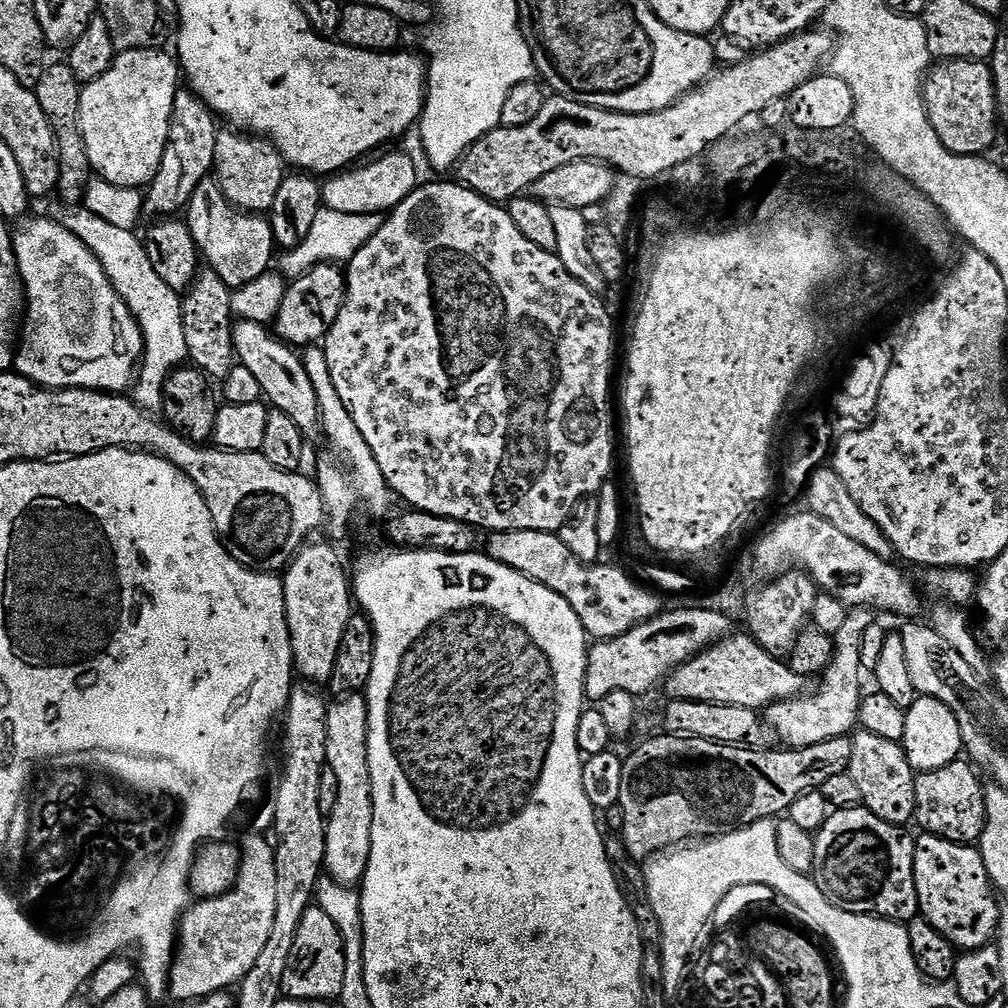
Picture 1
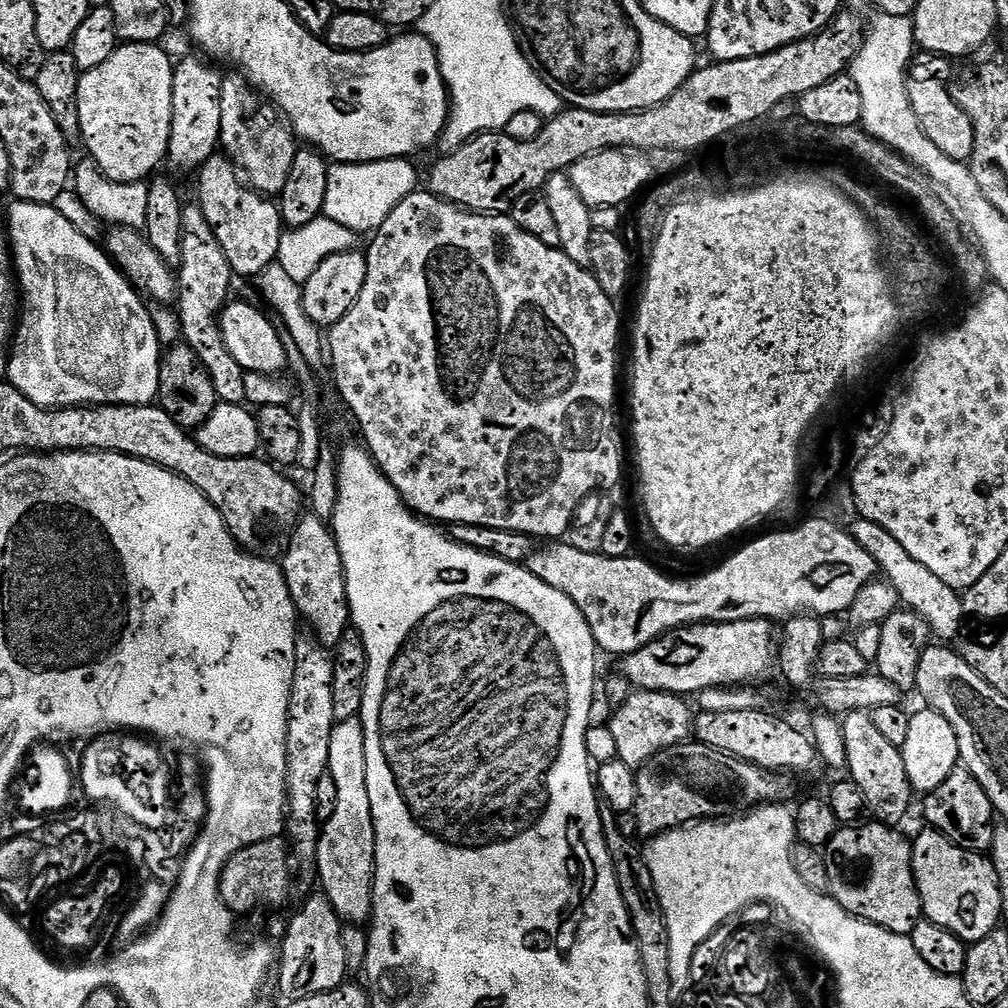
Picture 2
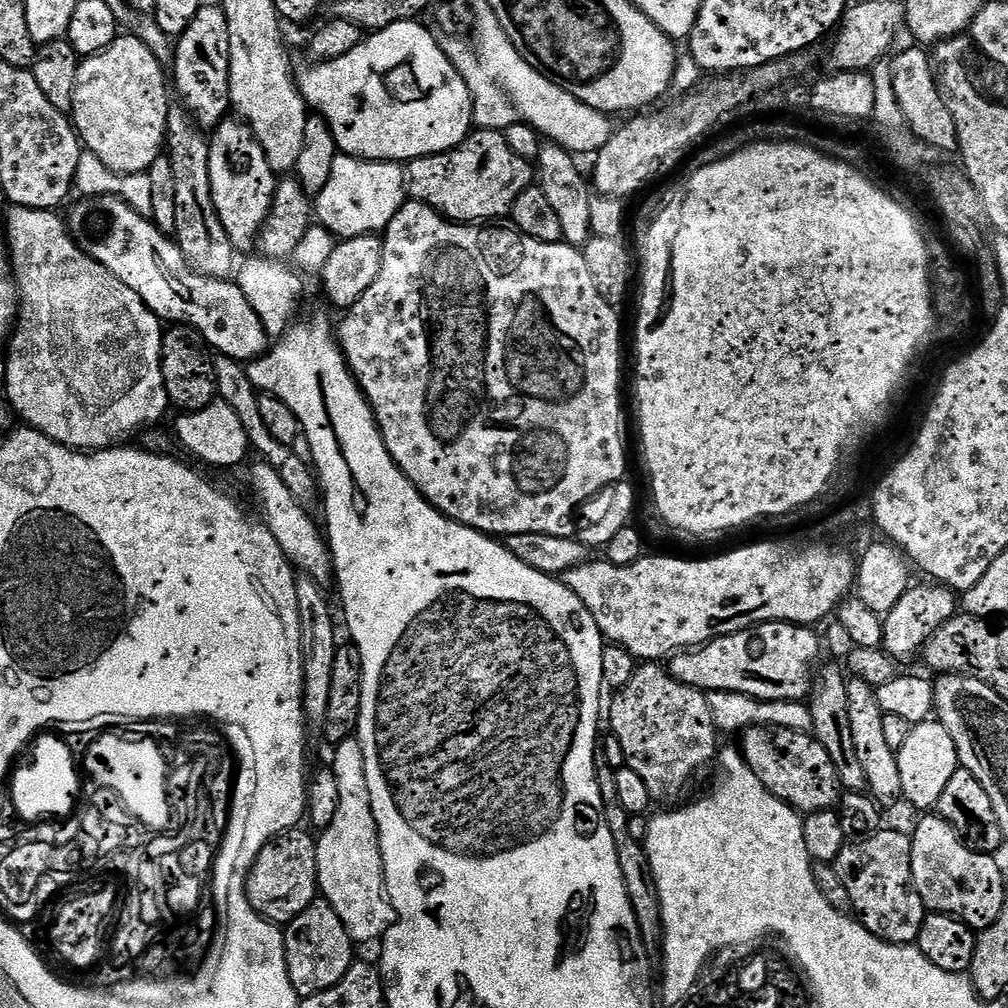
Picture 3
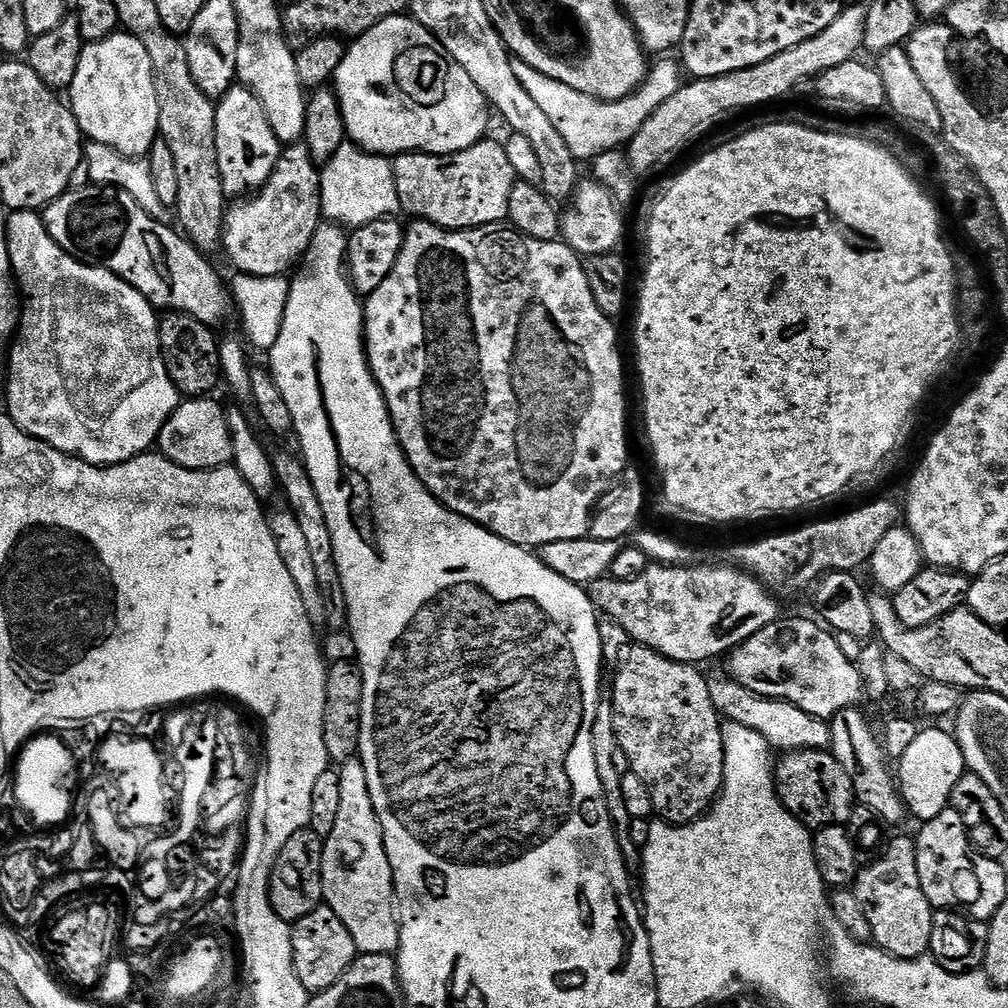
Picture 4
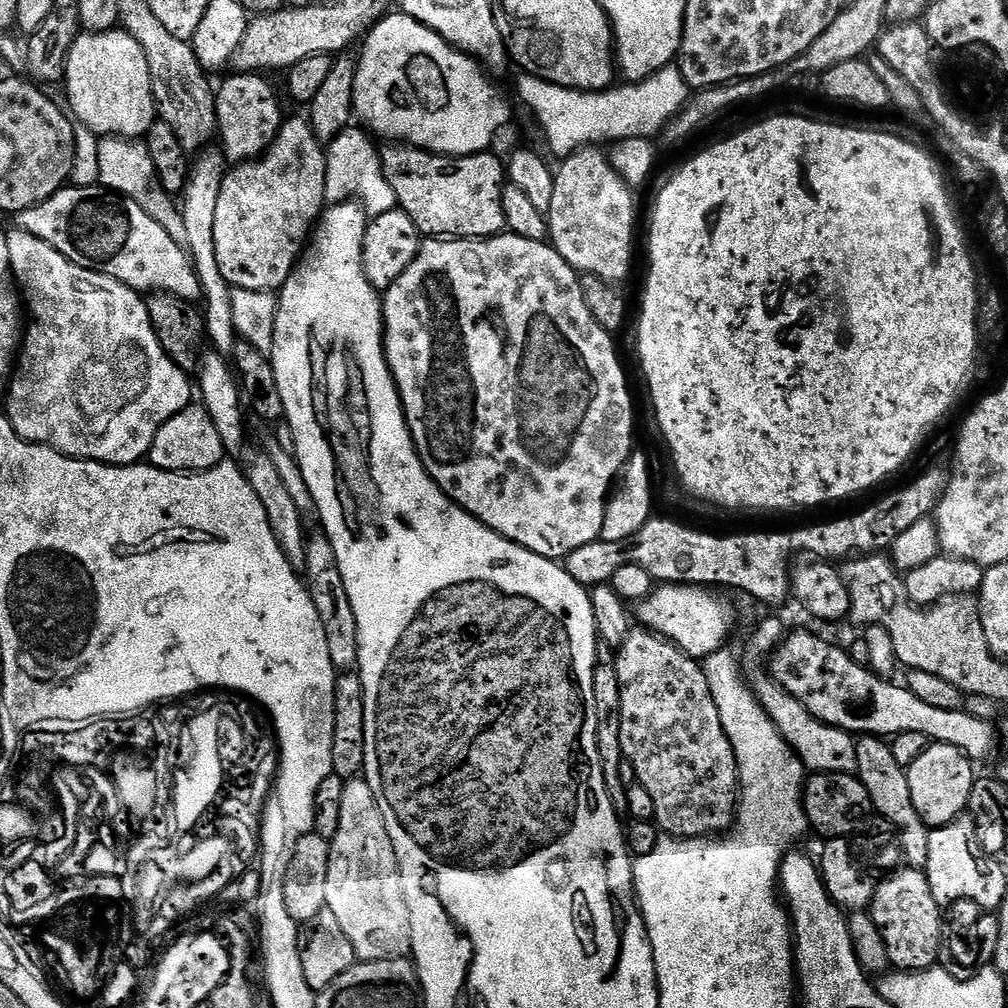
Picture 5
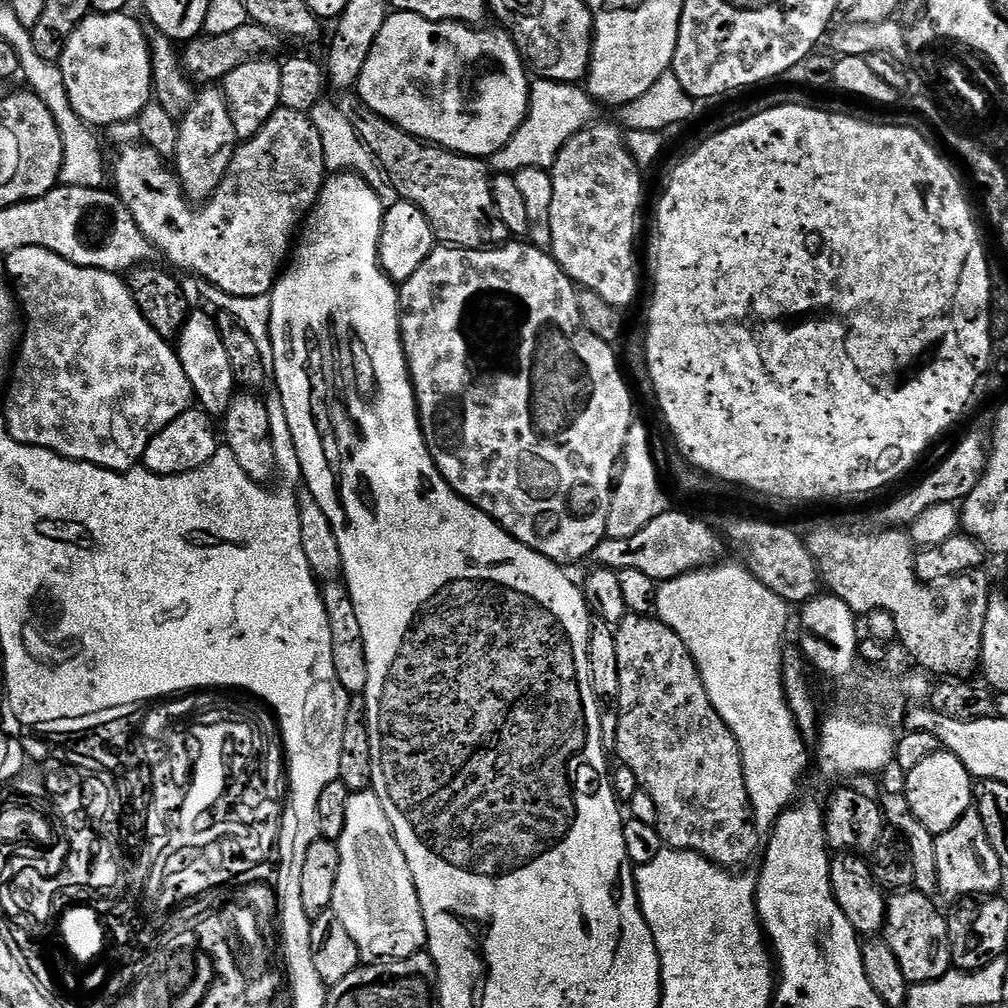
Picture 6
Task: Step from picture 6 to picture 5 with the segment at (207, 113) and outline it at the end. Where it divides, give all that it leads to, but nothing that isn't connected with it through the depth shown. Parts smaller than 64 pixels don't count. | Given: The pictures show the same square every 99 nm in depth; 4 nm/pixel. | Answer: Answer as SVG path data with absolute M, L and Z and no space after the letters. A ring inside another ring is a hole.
M219 147L211 148L201 151L191 161L188 181L182 193L184 204L182 202L180 214L186 222L189 243L186 251L192 258L196 273L200 275L203 303L208 303L206 306L203 305L202 315L209 343L220 355L230 356L236 348L238 339L238 333L234 326L234 310L230 306L232 288L226 282L225 276L222 275L222 270L219 269L218 250L214 248L214 218L218 214L218 198L226 175L226 161L223 151Z

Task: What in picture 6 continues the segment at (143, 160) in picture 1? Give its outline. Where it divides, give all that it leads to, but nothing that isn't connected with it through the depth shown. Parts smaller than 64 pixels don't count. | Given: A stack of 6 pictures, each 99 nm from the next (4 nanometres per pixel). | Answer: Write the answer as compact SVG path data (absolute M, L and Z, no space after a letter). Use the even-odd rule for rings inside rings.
M124 12L114 14L90 14L70 34L59 58L66 94L70 94L70 106L89 126L109 126L112 123L135 120L141 110L153 99L152 53L148 50L149 37L144 36L140 24L134 17Z

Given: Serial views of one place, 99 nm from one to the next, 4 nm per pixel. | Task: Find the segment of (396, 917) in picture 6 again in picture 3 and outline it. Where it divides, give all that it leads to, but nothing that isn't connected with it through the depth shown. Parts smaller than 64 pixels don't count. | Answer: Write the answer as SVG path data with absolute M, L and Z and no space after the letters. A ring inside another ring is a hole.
M349 738L335 745L330 761L334 778L338 778L338 810L334 814L334 822L319 833L316 842L318 858L318 874L316 883L318 892L328 905L338 914L342 926L346 926L348 937L357 945L379 941L390 923L390 905L388 893L384 891L384 863L380 853L380 835L376 819L372 813L370 802L370 786L366 782L366 762L362 758L362 746L359 739Z

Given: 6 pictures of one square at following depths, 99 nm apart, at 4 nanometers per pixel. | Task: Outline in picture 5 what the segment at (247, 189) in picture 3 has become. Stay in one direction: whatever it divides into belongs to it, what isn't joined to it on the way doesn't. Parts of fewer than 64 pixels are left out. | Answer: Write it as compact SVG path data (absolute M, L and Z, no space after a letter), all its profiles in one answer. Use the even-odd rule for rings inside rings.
M241 72L229 75L229 80L224 85L219 85L216 92L216 127L218 140L222 145L225 161L247 162L264 155L264 152L272 145L276 133L279 132L282 123L280 116L280 104L276 101L276 92L272 84L267 80L268 76L255 72Z

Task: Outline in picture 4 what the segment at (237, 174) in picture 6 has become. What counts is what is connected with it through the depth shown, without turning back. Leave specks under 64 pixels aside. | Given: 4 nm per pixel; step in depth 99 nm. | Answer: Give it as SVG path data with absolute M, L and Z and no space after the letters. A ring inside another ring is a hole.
M297 142L283 149L267 184L259 192L241 199L237 203L240 205L225 215L222 248L228 251L237 273L283 277L299 265L322 223L320 176L321 169L312 159L308 147Z

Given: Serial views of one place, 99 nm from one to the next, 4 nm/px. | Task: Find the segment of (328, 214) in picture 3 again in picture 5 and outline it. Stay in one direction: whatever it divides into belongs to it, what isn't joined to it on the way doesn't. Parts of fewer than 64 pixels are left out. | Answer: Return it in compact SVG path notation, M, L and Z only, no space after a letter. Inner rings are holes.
M349 126L346 131L335 137L327 147L326 194L327 203L345 203L354 199L369 217L386 214L397 207L396 195L382 170L379 149L356 126Z

